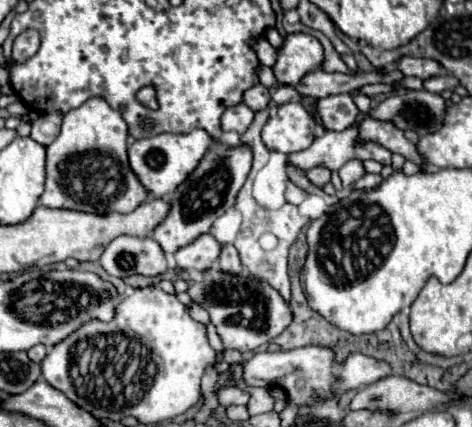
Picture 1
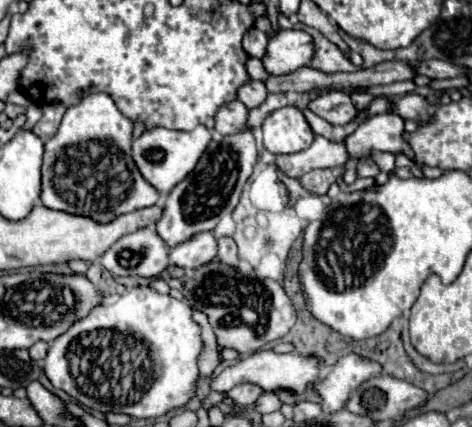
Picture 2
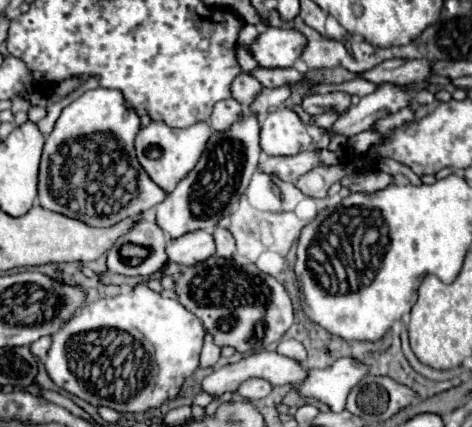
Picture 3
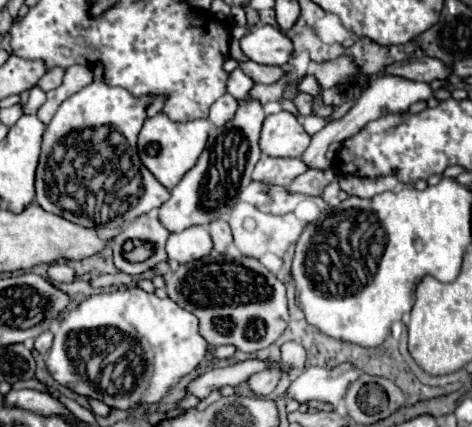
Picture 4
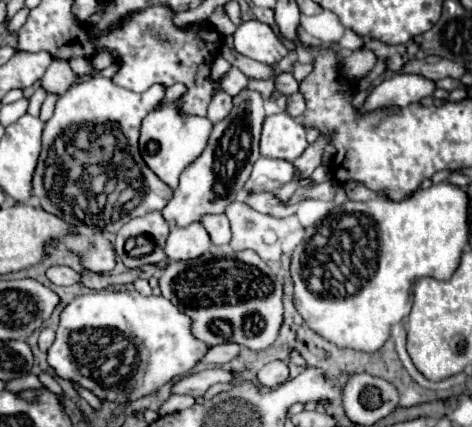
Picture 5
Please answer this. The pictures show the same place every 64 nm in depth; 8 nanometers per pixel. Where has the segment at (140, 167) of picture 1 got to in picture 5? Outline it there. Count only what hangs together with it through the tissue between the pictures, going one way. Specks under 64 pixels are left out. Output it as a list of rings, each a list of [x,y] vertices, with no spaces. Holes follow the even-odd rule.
[[[174,102],[166,104],[162,108],[156,108],[142,120],[142,130],[140,130],[142,160],[164,184],[168,184],[174,190],[180,174],[184,172],[184,168],[190,166],[202,154],[202,150],[206,148],[212,126],[214,124],[208,118],[180,116]]]

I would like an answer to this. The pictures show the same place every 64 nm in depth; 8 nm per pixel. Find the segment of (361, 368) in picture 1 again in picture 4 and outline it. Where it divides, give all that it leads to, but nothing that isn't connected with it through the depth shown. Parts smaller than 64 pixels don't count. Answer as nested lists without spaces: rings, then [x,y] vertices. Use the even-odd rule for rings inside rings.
[[[342,362],[334,366],[332,370],[328,368],[306,368],[290,386],[288,398],[294,398],[298,402],[308,402],[308,400],[320,400],[328,402],[332,406],[340,406],[340,402],[346,396],[348,386],[362,374],[360,368],[354,364]]]

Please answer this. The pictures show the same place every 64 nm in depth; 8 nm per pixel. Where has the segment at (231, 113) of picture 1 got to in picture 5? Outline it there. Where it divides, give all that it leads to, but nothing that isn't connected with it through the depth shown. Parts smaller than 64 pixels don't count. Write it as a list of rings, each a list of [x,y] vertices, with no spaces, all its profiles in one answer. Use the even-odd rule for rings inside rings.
[[[218,92],[208,106],[208,120],[216,124],[224,120],[230,112],[232,112],[232,96],[228,96],[226,92]]]

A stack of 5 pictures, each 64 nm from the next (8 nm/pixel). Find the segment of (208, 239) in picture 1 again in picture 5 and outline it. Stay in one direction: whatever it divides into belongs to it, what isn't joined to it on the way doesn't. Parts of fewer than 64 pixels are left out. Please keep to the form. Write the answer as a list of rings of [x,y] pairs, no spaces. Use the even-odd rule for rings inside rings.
[[[190,224],[186,228],[172,228],[166,240],[166,256],[170,260],[194,260],[208,252],[212,246],[208,232],[202,224]]]

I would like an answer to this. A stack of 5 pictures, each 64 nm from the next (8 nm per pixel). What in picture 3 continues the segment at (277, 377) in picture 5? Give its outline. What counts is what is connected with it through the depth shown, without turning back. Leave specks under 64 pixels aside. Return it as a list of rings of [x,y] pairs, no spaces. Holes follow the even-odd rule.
[[[252,378],[252,380],[246,380],[244,384],[240,384],[236,392],[238,392],[244,400],[256,402],[256,400],[268,396],[270,390],[272,390],[272,386],[270,386],[266,380],[256,380],[256,378]]]

